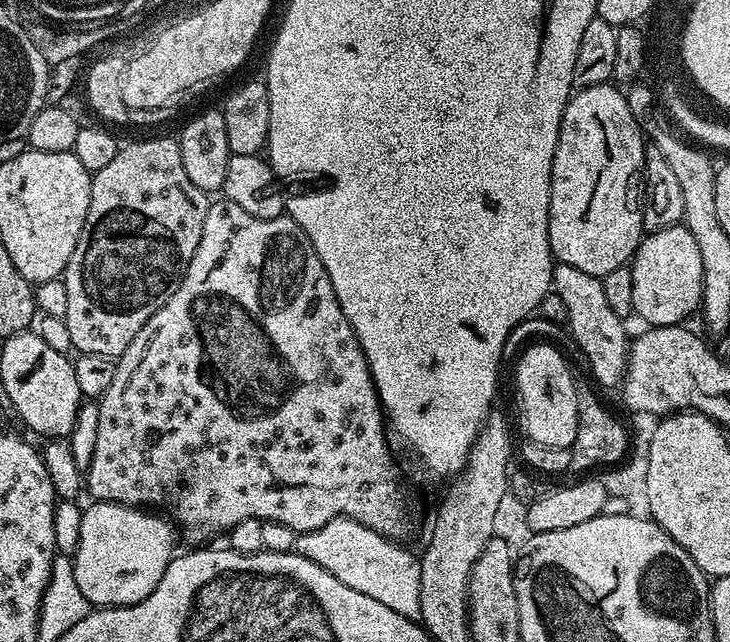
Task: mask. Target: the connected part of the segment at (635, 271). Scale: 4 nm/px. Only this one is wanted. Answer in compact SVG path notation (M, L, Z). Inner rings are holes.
M683 223L671 224L657 232L649 232L641 239L635 254L630 261L632 277L634 278L634 306L633 313L641 316L648 326L661 328L671 324L683 325L684 320L693 311L699 309L702 298L702 254L698 254L698 242L694 242L694 234L685 228Z

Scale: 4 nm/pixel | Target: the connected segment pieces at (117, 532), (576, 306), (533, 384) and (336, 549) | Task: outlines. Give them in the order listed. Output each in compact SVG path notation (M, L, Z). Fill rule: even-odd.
M92 502L89 505L82 514L82 534L78 534L78 550L71 557L74 579L78 582L79 589L92 606L122 608L125 604L142 602L142 598L149 596L158 582L162 582L162 574L166 574L166 566L174 555L172 547L176 544L177 529L163 515L155 516L152 513L155 511L145 510L140 506L107 502Z
M557 263L552 270L552 291L558 294L558 298L562 298L562 302L566 305L566 328L572 331L572 340L580 347L582 355L588 359L588 364L592 367L591 379L597 385L605 384L606 387L612 388L621 383L624 378L624 370L628 367L628 349L630 347L630 335L624 329L625 321L618 314L614 314L614 310L610 310L610 305L606 303L606 290L604 289L604 281L599 276L591 276L582 270L576 269L575 266L566 266Z
M536 344L520 356L516 364L516 392L520 395L520 416L524 419L527 439L547 448L571 448L574 434L578 434L578 380L572 377L572 368L564 361L564 356L552 344Z
M339 516L318 530L301 532L294 542L300 556L317 562L340 582L395 610L403 617L417 621L421 612L421 568L419 557L396 546L395 541L380 536L348 516Z

